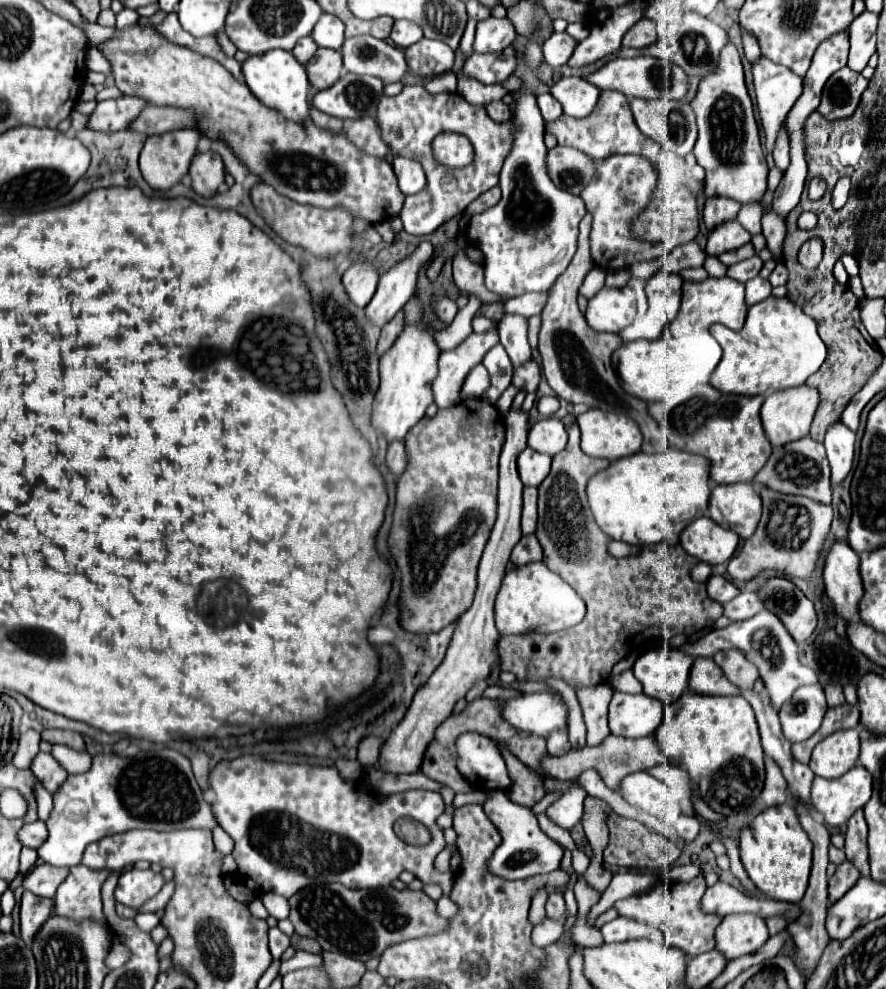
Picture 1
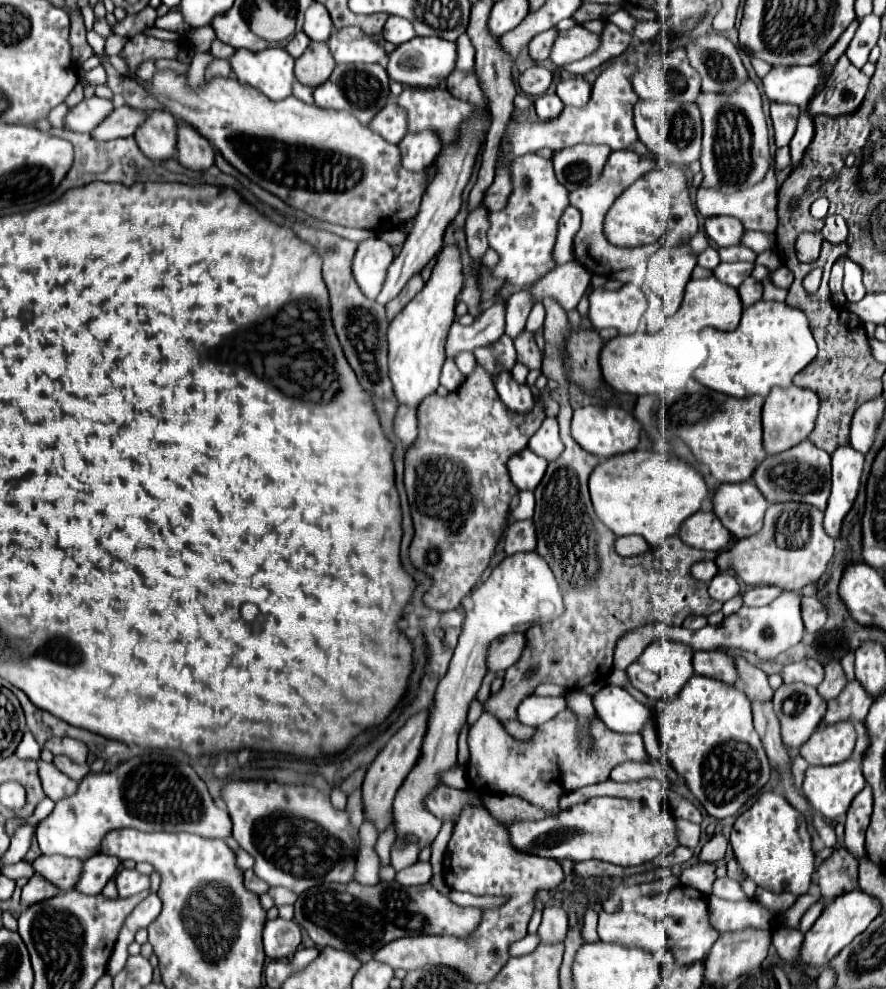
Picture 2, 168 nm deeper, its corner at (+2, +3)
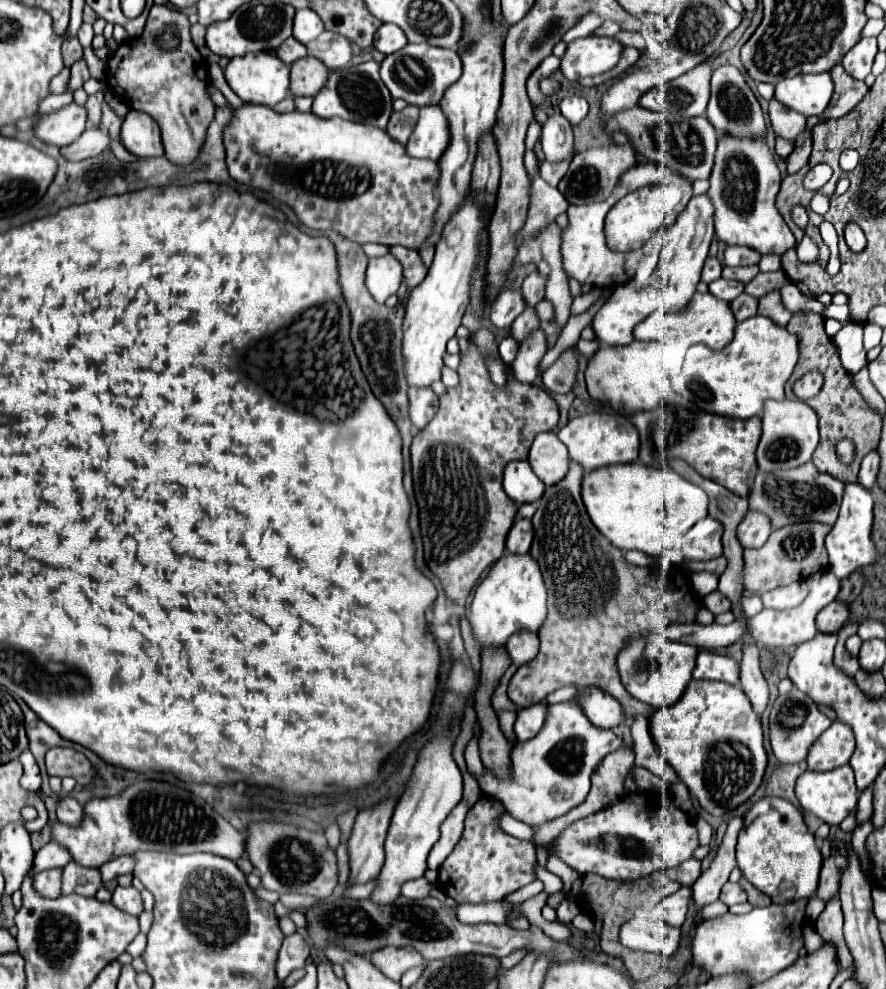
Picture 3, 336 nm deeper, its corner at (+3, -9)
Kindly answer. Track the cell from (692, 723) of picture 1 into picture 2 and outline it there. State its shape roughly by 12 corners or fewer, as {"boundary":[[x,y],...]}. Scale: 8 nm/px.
{"boundary":[[694,675],[656,702],[660,748],[712,817],[770,763],[736,685]]}

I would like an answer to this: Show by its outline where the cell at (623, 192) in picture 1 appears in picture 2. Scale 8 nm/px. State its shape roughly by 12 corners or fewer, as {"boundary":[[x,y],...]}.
{"boundary":[[614,151],[596,183],[570,193],[582,215],[574,257],[592,275],[628,269],[630,249],[608,243],[604,215],[652,169]]}

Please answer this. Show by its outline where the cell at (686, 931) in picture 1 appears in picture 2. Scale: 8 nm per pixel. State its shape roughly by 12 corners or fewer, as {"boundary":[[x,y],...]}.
{"boundary":[[678,885],[634,911],[664,923],[678,965],[704,961],[718,939],[708,897]]}

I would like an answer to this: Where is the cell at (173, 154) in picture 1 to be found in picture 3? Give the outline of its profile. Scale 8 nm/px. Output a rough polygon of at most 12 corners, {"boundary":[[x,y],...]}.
{"boundary":[[135,109],[121,141],[141,159],[165,153],[157,121]]}

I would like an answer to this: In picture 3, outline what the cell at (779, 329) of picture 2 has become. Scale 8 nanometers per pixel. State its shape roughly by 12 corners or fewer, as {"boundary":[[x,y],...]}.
{"boundary":[[769,317],[693,345],[675,391],[749,419],[785,399],[799,339]]}

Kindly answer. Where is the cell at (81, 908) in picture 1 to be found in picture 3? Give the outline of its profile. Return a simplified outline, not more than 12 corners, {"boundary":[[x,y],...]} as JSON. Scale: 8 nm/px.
{"boundary":[[123,855],[101,865],[101,881],[107,883],[133,871],[133,857]]}

